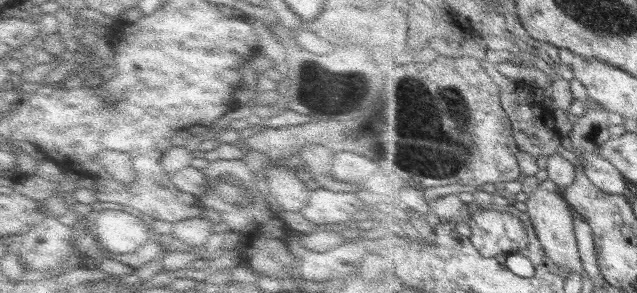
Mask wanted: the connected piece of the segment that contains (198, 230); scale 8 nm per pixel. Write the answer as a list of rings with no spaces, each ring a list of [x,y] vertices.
[[[192,217],[192,219],[182,219],[173,224],[173,239],[179,239],[184,245],[190,248],[200,248],[208,241],[208,237],[217,230],[216,225],[212,225],[215,217]]]

